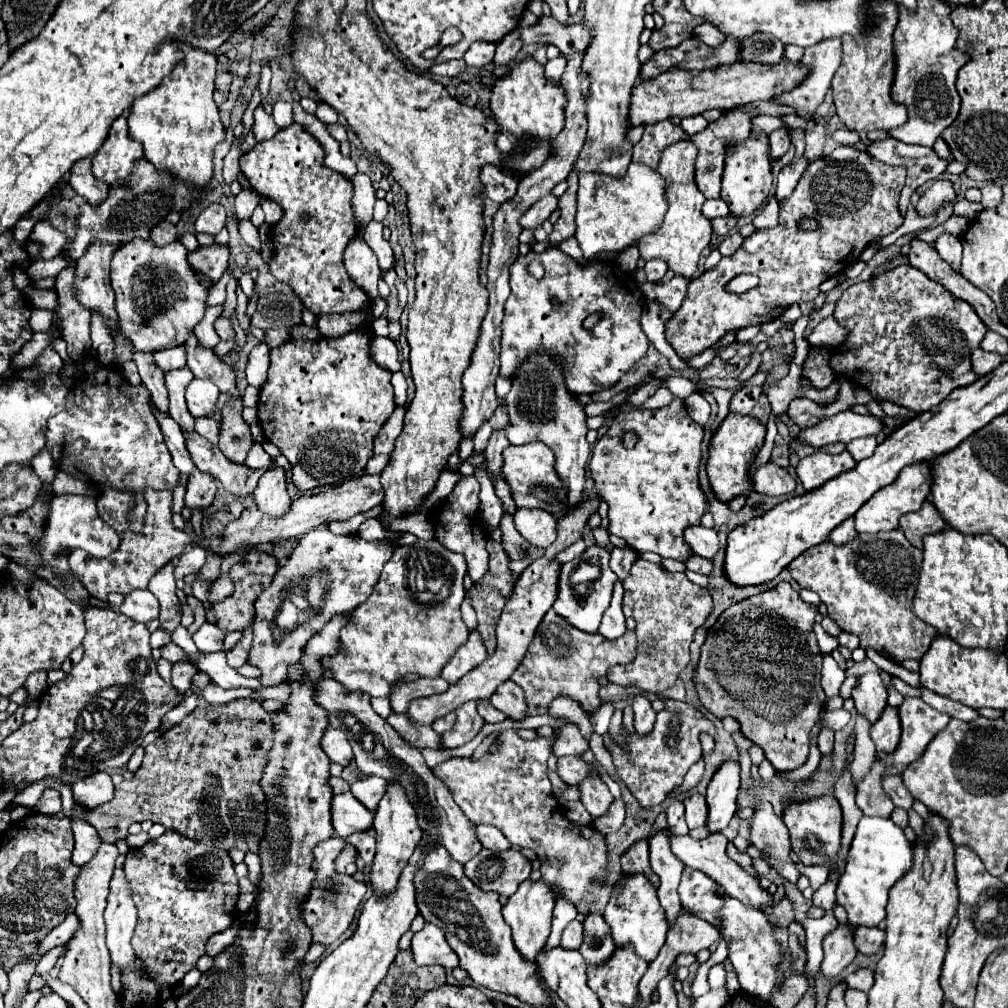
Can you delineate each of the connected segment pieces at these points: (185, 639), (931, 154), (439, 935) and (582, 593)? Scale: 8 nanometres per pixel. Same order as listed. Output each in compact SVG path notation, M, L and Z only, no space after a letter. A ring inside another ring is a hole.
M178 629L172 633L172 641L176 645L180 645L186 655L196 663L196 667L204 673L210 675L210 679L220 685L222 689L234 689L240 687L251 688L256 690L261 687L259 681L255 678L247 678L240 673L236 673L232 667L228 667L226 663L226 653L240 641L240 633L230 633L226 635L224 639L224 649L222 651L216 651L216 653L200 653L198 647L194 645L192 637L188 631L180 631Z
M888 137L884 141L870 141L868 153L882 163L906 167L906 171L908 171L906 185L900 194L900 213L903 217L905 217L908 205L910 205L908 203L910 195L920 185L924 185L928 179L940 177L950 163L950 159L938 157L938 153L930 147L906 145L906 143L892 139L892 137Z
M426 923L412 939L412 953L414 961L420 965L442 965L446 969L458 967L458 955L448 945L444 931L440 927Z
M598 543L586 547L586 551L576 557L574 561L570 563L564 563L560 567L560 577L558 577L558 597L554 601L554 611L564 617L568 623L572 623L576 629L580 631L586 631L586 633L596 633L598 627L600 627L600 619L604 615L604 611L608 609L610 605L610 597L612 597L612 587L616 583L616 573L612 573L610 569L610 551ZM580 563L594 563L600 567L600 577L592 583L572 583L570 577L574 573L574 569L580 565Z

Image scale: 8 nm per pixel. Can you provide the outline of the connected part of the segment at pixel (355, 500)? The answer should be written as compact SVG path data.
M360 475L360 477L350 479L338 487L322 491L318 495L312 495L312 497L300 495L300 497L292 499L290 511L286 511L280 519L268 519L268 515L258 511L256 505L250 505L250 509L244 509L242 515L226 527L224 539L196 539L196 543L202 547L210 547L218 555L224 555L224 553L234 553L244 543L258 545L258 543L266 543L266 541L272 541L272 543L288 541L288 539L306 535L308 531L312 531L320 525L330 525L332 521L346 521L362 511L370 511L372 507L382 503L382 495L384 493L382 493L382 485L380 485L378 475Z

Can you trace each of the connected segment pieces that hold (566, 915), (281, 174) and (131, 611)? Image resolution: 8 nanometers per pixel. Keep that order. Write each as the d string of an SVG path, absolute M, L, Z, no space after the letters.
M558 899L556 901L556 907L554 907L554 919L552 919L552 933L548 937L548 943L546 943L546 951L550 951L550 947L558 947L560 945L560 935L564 931L564 927L574 921L578 917L578 911L572 903L566 903L564 899Z
M292 123L272 139L256 143L240 157L240 171L250 185L284 209L284 217L272 227L276 253L270 271L278 281L288 283L294 293L308 303L310 311L344 313L370 307L368 295L352 283L342 253L356 235L350 207L352 183L324 165L324 149L302 125Z
M148 589L146 591L132 591L126 595L126 599L118 607L118 611L122 611L126 617L130 617L134 621L148 623L152 619L158 619L160 603L156 601L156 597Z

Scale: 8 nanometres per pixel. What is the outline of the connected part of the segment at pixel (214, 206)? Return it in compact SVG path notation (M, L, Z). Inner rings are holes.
M210 203L196 219L196 231L200 233L210 233L210 235L218 235L218 231L224 227L226 223L226 211L220 203Z

